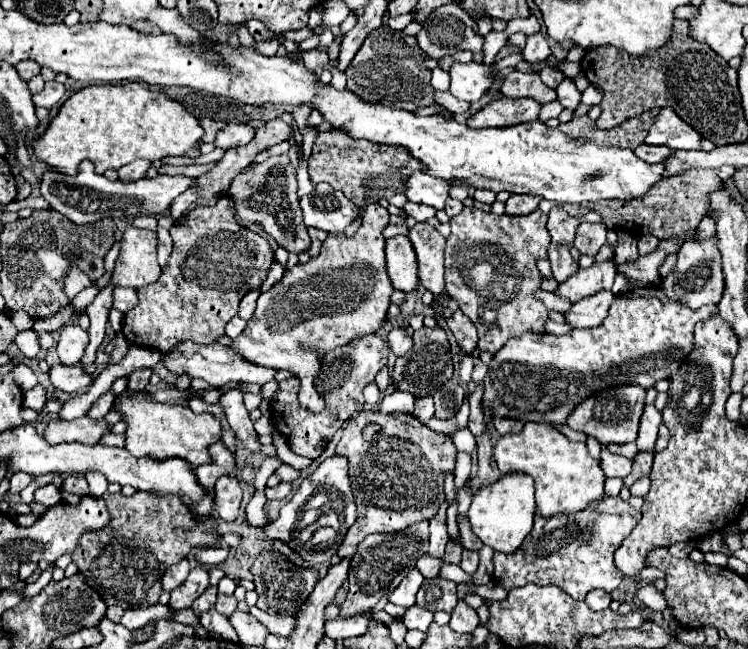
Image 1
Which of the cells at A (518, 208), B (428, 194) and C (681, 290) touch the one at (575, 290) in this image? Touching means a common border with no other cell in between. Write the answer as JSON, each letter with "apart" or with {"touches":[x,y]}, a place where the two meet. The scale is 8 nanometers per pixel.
{"A":"apart","B":"apart","C":"apart"}

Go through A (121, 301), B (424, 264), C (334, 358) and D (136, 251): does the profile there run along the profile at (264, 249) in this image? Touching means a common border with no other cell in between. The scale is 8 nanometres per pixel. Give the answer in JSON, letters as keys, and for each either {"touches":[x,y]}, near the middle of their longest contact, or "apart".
{"A":{"touches":[135,304]},"B":"apart","C":"apart","D":{"touches":[151,282]}}

